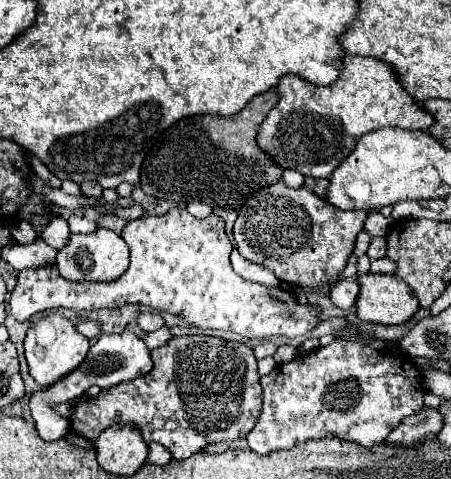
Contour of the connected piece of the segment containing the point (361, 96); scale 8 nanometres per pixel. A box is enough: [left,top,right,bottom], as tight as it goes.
[258,56,434,178]

